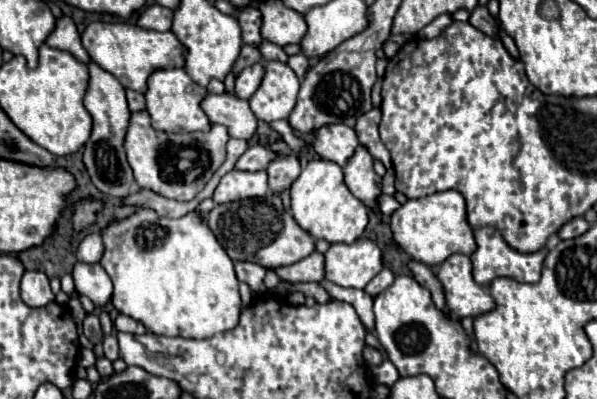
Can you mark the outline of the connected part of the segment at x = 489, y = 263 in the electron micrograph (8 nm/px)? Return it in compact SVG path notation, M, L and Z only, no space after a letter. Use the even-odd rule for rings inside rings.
M490 226L474 230L474 236L476 236L478 248L470 258L472 258L472 266L474 266L474 280L480 286L490 286L490 282L498 276L508 276L508 278L514 278L518 282L538 282L540 280L542 260L546 258L548 248L542 248L542 250L530 252L530 254L522 254L522 252L510 248L504 242L504 238L500 236L500 232L496 228L490 228Z

